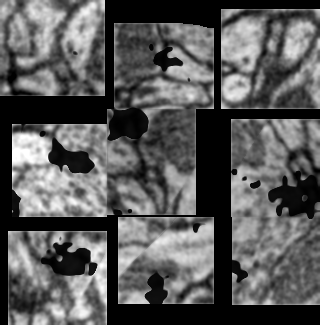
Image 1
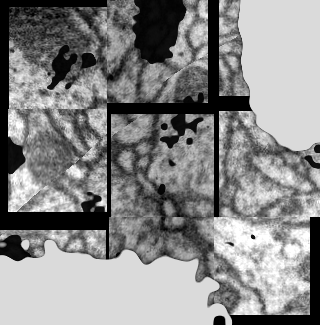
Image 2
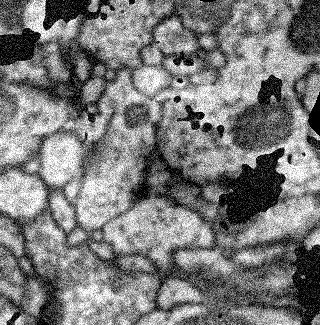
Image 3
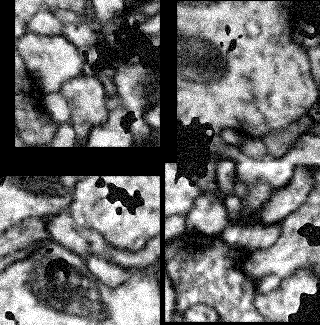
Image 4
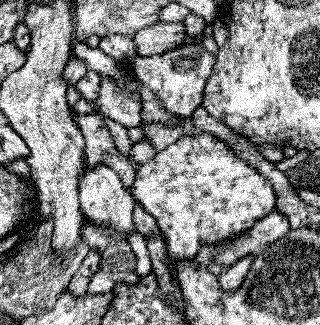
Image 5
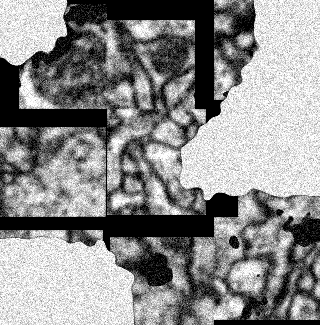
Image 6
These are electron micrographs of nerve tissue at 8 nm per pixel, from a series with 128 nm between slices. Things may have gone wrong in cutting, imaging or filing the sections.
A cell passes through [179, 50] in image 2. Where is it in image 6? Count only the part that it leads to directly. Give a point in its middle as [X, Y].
[132, 185]

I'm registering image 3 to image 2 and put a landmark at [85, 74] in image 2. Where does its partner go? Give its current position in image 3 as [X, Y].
[24, 126]

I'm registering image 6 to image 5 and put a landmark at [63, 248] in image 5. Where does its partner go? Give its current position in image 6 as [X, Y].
[143, 322]

